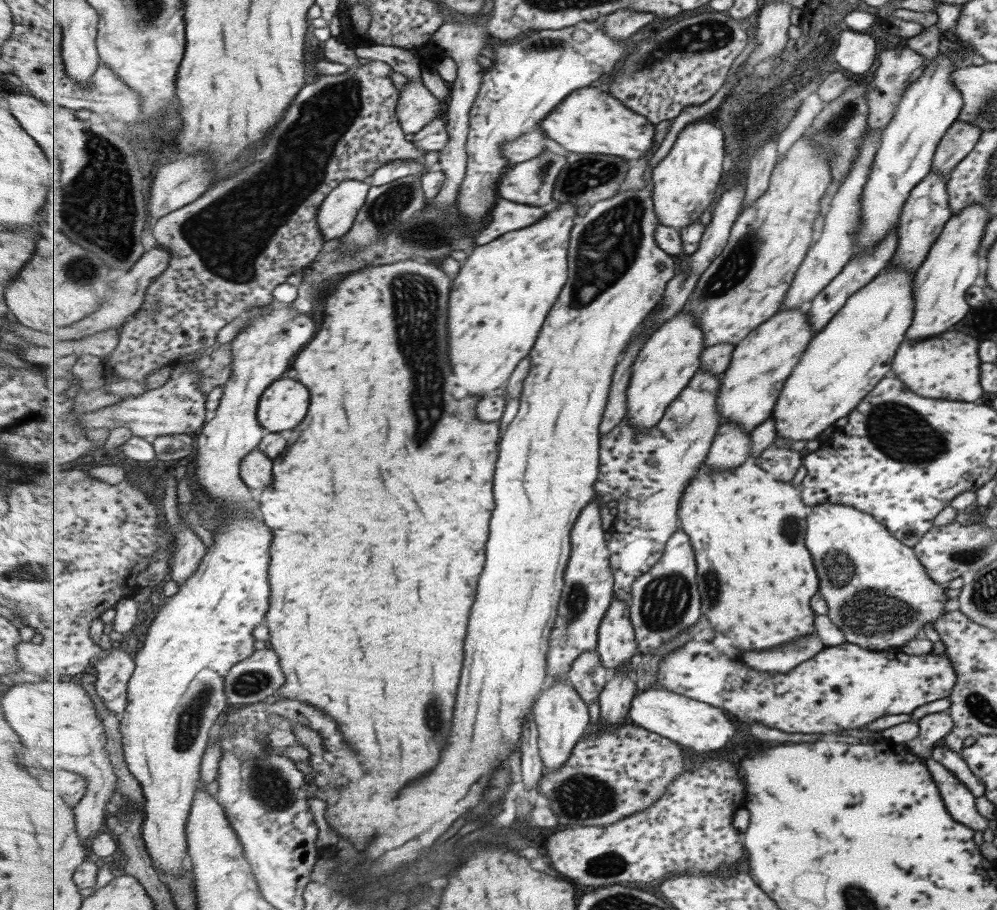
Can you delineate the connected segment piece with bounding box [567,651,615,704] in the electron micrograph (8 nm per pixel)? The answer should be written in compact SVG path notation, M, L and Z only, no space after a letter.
M598 651L585 652L573 662L567 675L581 698L587 704L593 704L599 700L605 686L615 678L615 670L603 666Z

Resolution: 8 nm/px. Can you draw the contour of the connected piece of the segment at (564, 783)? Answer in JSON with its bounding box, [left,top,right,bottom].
[539,723,685,826]

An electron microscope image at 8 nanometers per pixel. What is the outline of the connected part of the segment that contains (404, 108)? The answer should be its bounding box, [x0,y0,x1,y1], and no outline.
[395,56,446,135]

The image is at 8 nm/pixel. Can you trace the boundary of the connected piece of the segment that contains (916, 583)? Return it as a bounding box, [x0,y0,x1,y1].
[806,503,953,651]

